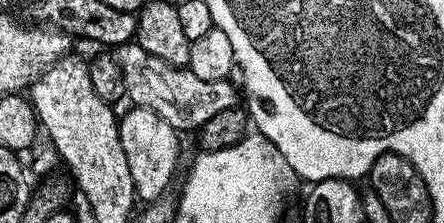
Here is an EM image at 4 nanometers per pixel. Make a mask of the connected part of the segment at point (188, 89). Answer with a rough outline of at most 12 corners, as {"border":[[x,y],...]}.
{"border":[[134,40],[113,56],[126,97],[174,130],[237,106],[234,81],[170,66]]}

